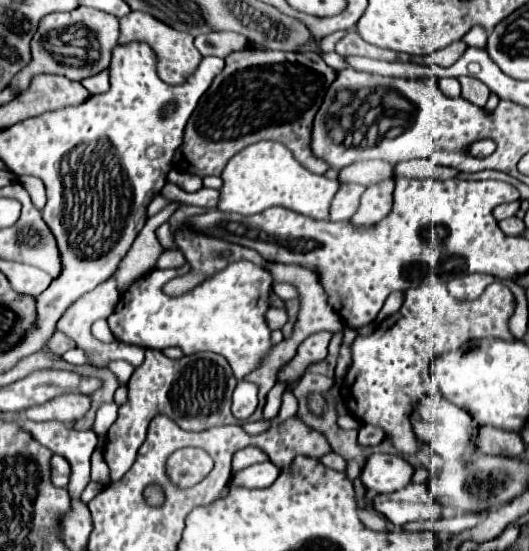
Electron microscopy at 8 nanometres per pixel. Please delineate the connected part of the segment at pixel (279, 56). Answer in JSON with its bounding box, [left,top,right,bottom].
[172,49,336,177]

